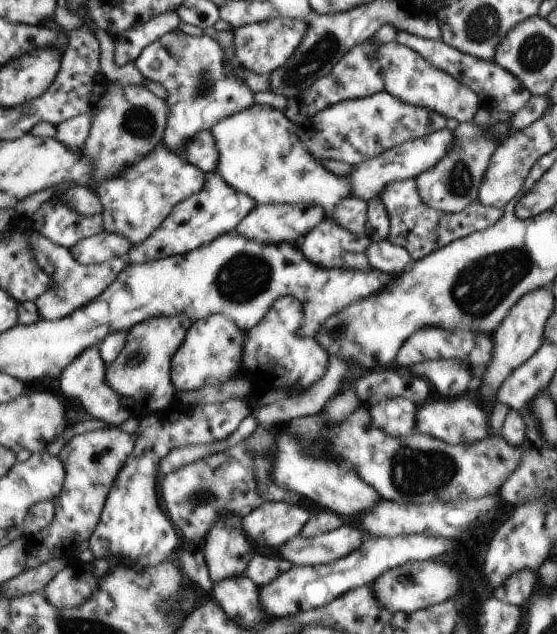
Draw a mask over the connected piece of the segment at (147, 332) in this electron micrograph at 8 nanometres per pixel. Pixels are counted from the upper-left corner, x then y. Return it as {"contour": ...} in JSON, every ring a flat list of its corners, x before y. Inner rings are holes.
{"contour":[[187,314,149,318,132,326,127,333,127,344,121,354,106,366,105,384,117,394,132,398,143,410,165,409,176,401,176,390,171,384,171,358,181,348,187,330,194,321]]}

